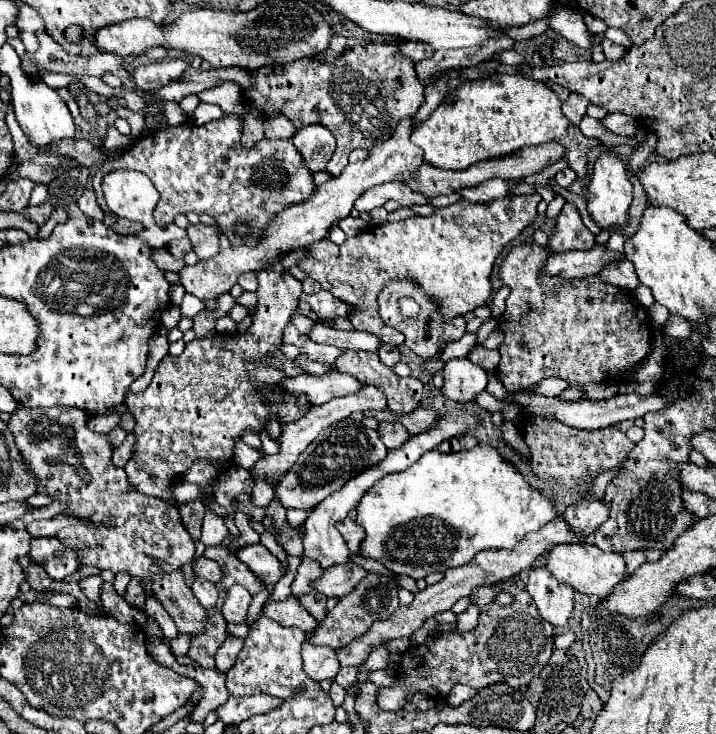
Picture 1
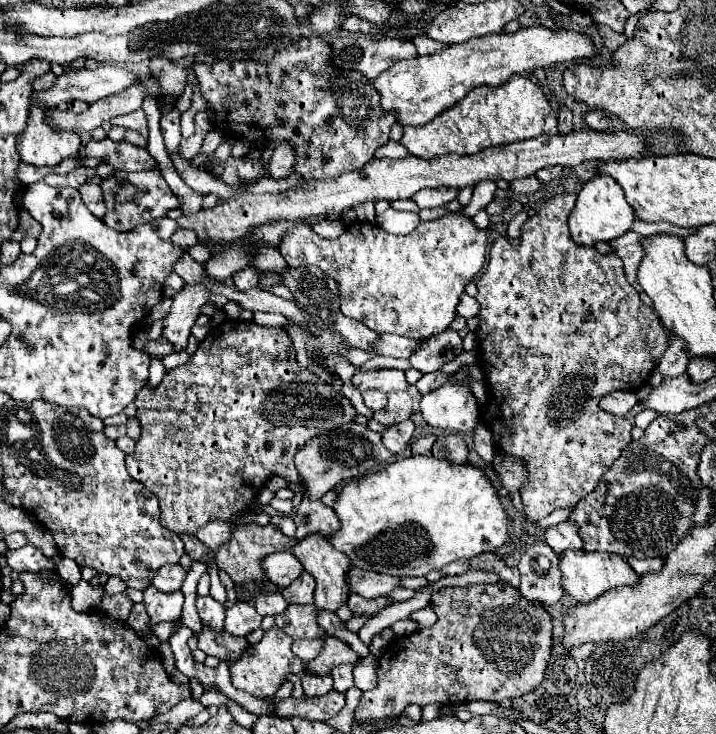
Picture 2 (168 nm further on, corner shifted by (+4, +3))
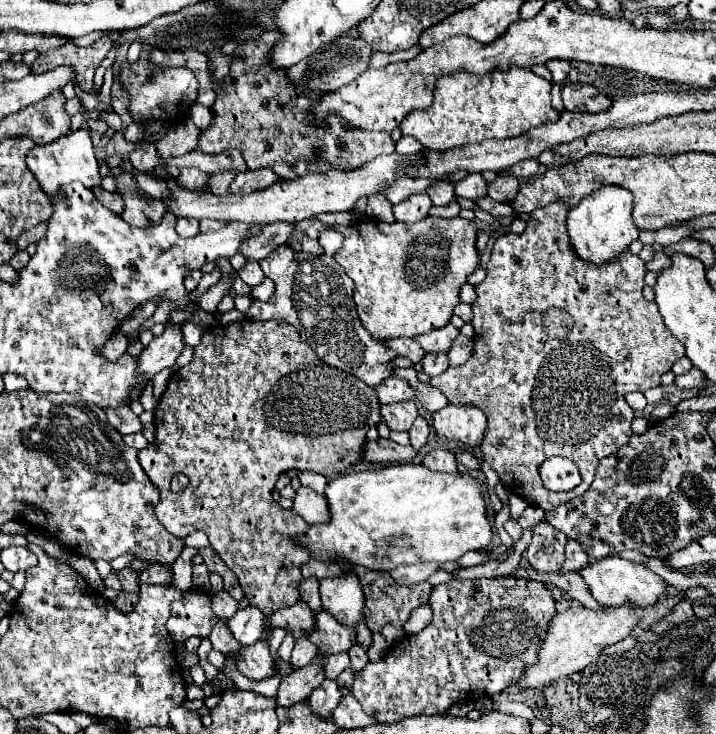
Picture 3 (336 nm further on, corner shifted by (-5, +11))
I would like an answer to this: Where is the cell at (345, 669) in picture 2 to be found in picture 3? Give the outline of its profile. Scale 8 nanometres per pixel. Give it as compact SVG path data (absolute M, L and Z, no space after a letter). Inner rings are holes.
M346 652L336 654L336 656L324 656L324 676L328 680L334 680L348 666L350 666L350 656Z

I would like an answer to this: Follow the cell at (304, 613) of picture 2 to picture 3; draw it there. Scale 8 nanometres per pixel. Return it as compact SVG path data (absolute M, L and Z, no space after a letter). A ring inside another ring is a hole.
M328 612L316 614L316 630L308 636L320 650L320 654L348 652L356 642L356 630L338 624Z

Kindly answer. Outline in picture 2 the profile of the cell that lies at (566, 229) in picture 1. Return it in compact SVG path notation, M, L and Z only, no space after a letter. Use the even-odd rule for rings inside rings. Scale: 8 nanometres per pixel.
M575 194L555 196L549 202L545 202L541 206L541 210L525 222L525 226L521 230L521 240L517 246L509 244L507 238L497 238L491 252L489 252L487 268L477 280L479 292L475 298L481 304L481 310L479 310L481 328L477 330L477 338L479 338L479 350L481 350L481 368L487 376L488 396L491 396L483 407L482 422L493 432L495 448L505 450L507 454L519 456L527 462L529 482L521 488L521 500L523 500L523 508L525 508L527 518L533 522L545 518L555 508L575 506L583 496L587 496L589 492L593 492L593 488L597 488L601 476L613 466L613 462L621 456L621 450L631 442L631 424L621 416L613 416L613 414L607 414L605 410L601 410L597 406L599 404L597 398L601 398L609 392L615 392L615 390L635 392L639 386L643 386L661 360L655 356L661 356L661 352L665 350L665 344L667 344L665 330L663 330L657 314L641 302L637 290L625 280L623 262L615 254L599 254L593 246L573 244L573 238L569 238L569 222L567 222L573 206L575 206Z

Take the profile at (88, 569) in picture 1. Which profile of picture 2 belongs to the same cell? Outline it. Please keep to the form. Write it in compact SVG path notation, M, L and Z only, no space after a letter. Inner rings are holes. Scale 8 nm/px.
M61 554L53 556L55 564L57 564L57 574L69 582L71 586L75 586L81 580L81 566L77 566L77 562L71 558L63 558Z

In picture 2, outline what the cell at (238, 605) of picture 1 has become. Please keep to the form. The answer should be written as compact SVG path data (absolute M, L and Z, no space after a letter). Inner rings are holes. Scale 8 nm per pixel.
M237 600L231 608L227 608L225 614L225 630L233 636L247 636L261 624L261 616L249 602L243 600Z

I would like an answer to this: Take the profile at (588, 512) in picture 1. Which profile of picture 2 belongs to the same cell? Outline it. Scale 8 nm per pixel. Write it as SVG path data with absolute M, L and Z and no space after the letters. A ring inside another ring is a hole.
M565 520L561 524L555 524L555 526L547 528L545 530L545 540L557 554L563 554L569 548L573 548L573 550L581 550L583 548L583 540L579 536L579 528L571 520Z

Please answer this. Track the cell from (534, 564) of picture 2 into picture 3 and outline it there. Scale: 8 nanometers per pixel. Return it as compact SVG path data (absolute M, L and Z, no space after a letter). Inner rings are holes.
M540 522L532 530L532 542L526 550L530 566L538 572L558 572L564 560L566 534L552 528L546 522Z

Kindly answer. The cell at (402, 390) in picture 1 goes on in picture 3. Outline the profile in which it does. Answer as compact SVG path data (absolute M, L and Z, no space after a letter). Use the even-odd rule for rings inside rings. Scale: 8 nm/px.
M396 402L396 404L382 406L382 416L390 430L408 432L412 428L412 422L416 420L418 412L416 412L414 402Z

